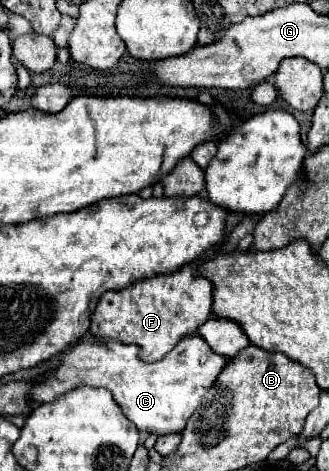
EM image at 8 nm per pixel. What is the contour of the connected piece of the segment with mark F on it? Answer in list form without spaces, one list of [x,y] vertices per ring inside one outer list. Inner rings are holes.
[[[185,265],[175,273],[137,281],[123,291],[105,293],[91,317],[91,333],[101,339],[119,339],[141,347],[141,359],[153,363],[165,357],[183,337],[195,335],[197,327],[211,315],[213,285],[197,277],[197,265]],[[163,277],[163,279],[161,279]]]

